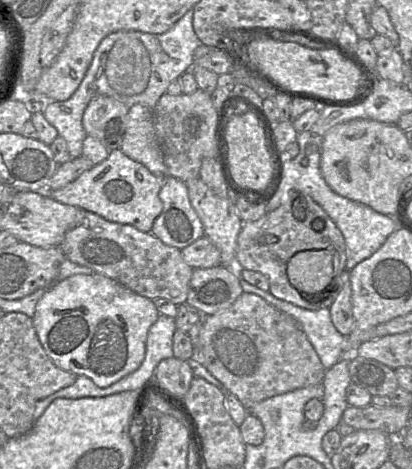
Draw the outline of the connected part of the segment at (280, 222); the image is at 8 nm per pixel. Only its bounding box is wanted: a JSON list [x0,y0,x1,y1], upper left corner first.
[236,189,346,310]

